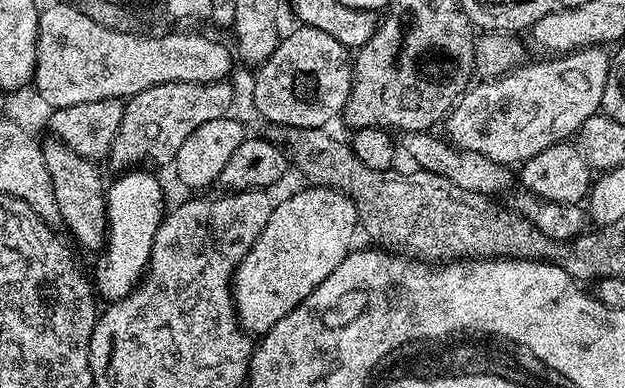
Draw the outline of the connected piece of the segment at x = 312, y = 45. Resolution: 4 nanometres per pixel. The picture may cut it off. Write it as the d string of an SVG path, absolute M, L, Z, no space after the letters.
M303 24L296 28L279 41L272 58L259 65L255 71L257 74L252 86L252 100L257 112L271 125L302 129L327 127L328 122L345 111L350 97L354 81L352 56L346 46L327 32Z

